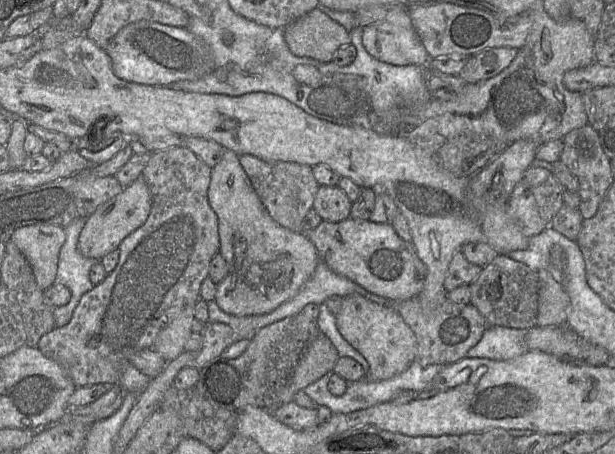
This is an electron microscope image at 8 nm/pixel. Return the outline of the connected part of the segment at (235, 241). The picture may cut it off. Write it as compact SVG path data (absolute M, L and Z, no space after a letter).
M225 150L220 162L212 168L208 201L218 218L219 254L227 265L225 278L217 284L215 301L225 313L234 316L268 314L292 299L312 277L319 255L306 233L293 232L277 224L269 215L240 164L240 156Z

